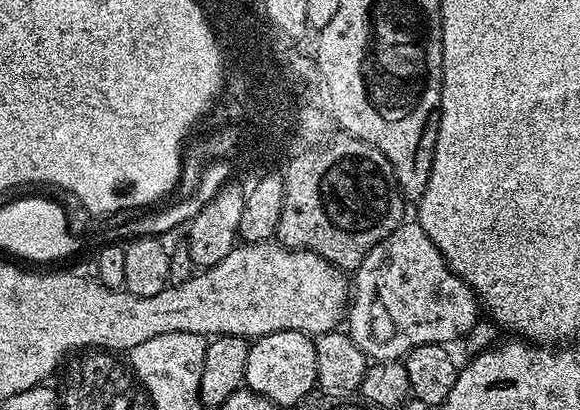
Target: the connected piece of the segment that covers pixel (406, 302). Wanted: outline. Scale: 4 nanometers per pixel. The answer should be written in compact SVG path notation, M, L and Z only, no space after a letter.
M407 220L397 227L389 236L385 236L385 240L381 240L372 250L367 253L363 265L359 267L353 278L353 297L349 302L349 309L345 315L345 330L351 335L351 339L357 344L357 348L361 348L361 352L367 355L368 359L375 362L397 362L407 357L407 353L413 348L417 348L421 344L451 344L458 334L467 334L475 326L475 321L481 318L481 303L475 296L469 283L463 281L459 275L453 273L447 266L446 260L441 256L441 252L433 244L433 240L429 240L429 236L425 232L425 228L421 228L418 221Z

